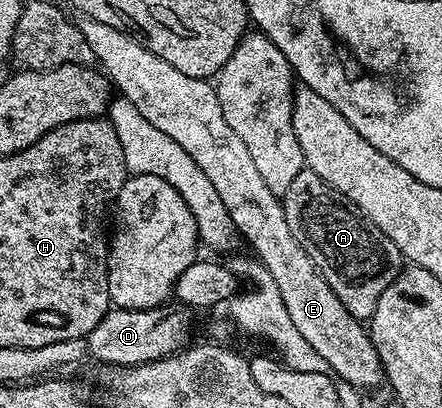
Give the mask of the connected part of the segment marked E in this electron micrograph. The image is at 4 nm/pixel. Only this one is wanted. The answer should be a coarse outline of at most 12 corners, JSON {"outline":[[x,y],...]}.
{"outline":[[75,24],[116,94],[182,147],[342,382],[381,383],[366,324],[287,225],[216,88]]}

